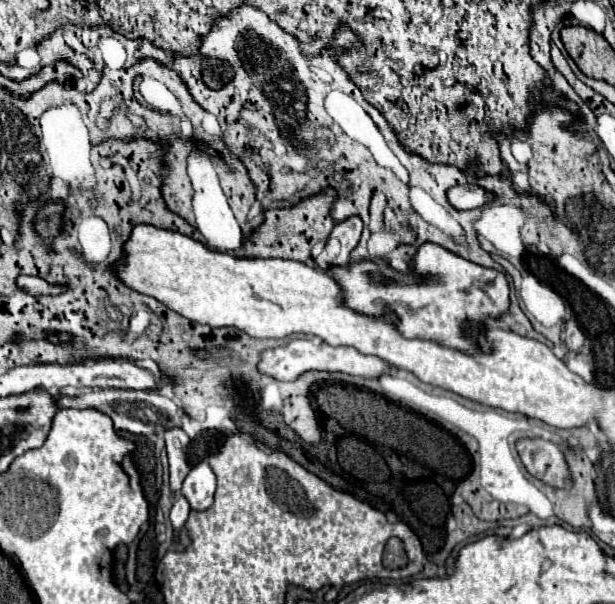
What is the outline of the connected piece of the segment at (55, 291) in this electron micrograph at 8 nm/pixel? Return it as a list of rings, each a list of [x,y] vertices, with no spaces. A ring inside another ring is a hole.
[[[18,275],[16,277],[16,287],[22,289],[24,293],[32,297],[40,295],[62,295],[68,291],[68,285],[64,283],[48,283],[46,279],[40,279],[36,275]]]

